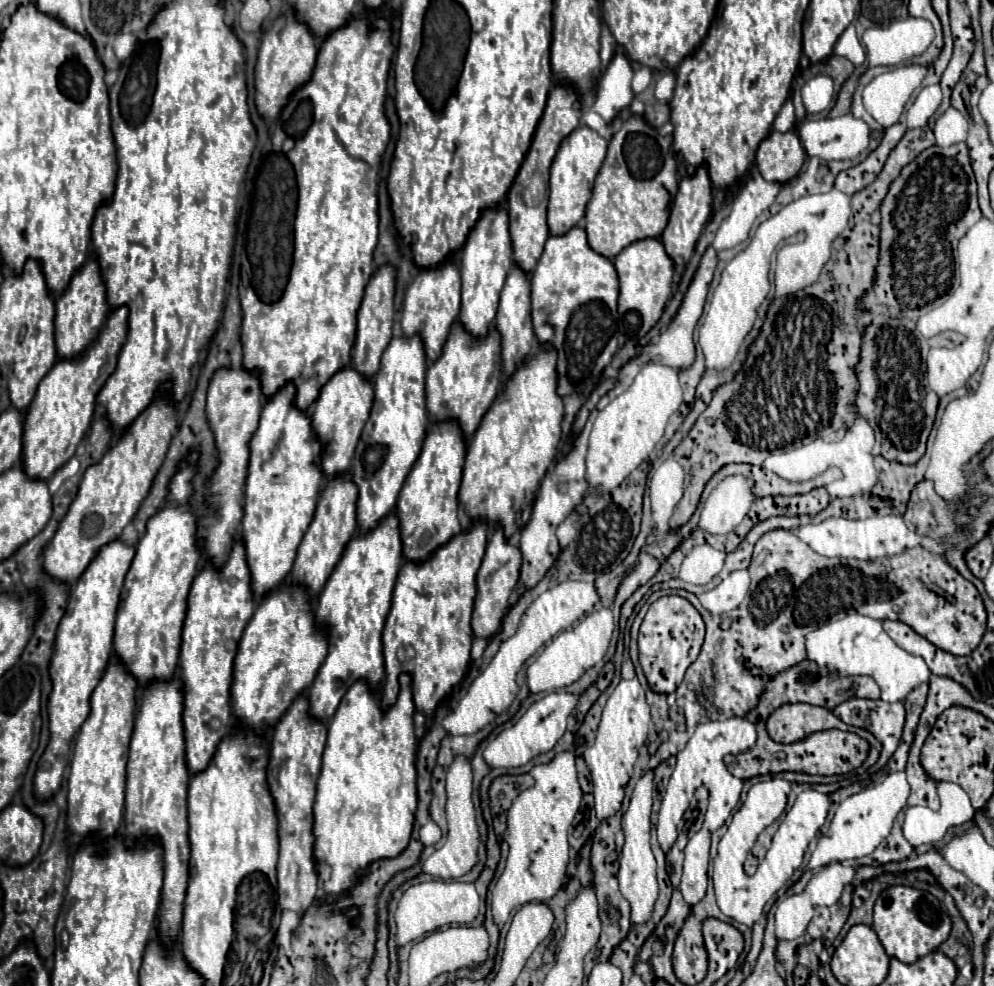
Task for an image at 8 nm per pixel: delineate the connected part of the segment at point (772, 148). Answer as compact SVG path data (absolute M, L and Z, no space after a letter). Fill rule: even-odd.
M772 130L760 142L754 164L766 180L784 184L790 178L798 176L804 160L806 160L806 154L796 132Z

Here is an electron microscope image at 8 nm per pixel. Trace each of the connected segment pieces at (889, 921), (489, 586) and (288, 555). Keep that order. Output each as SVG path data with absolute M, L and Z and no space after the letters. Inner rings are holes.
M890 886L880 892L874 904L874 932L878 934L888 956L898 958L900 962L912 964L916 958L936 950L950 936L950 918L942 910L942 904L930 892L922 892L910 886Z
M496 528L494 534L490 536L490 542L486 546L486 556L484 556L482 566L478 570L478 594L476 594L474 612L472 612L474 636L490 638L492 634L496 634L496 630L500 630L500 618L504 616L504 612L510 606L508 598L510 598L510 594L516 586L516 580L520 576L520 566L522 566L520 550L506 540L502 528Z
M292 382L272 394L262 408L258 430L250 440L248 476L244 482L242 540L252 572L252 590L258 598L268 586L276 586L280 578L288 578L296 558L296 546L300 546L308 522L312 522L316 498L320 496L320 486L324 486L320 464L322 442L312 428L312 418L306 410L296 406L294 398L296 388Z

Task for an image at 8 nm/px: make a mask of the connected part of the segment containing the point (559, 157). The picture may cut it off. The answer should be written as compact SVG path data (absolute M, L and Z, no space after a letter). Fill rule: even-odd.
M578 126L560 142L558 152L550 166L550 204L548 204L550 234L554 236L564 234L584 218L584 210L592 194L592 182L604 162L606 146L608 140L598 136L588 126Z

